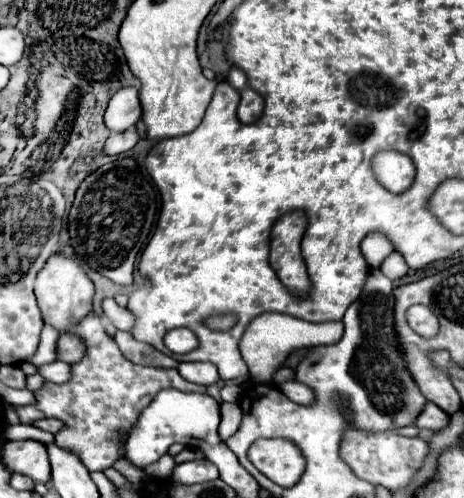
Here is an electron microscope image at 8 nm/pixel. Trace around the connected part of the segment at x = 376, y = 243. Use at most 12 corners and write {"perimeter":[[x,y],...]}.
{"perimeter":[[380,232],[363,240],[363,254],[371,268],[379,268],[393,252]]}

